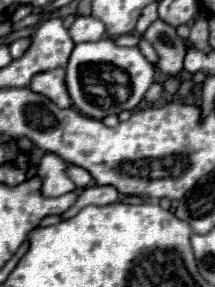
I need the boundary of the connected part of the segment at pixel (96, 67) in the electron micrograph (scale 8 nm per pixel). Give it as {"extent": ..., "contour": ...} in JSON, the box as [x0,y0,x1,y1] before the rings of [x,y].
{"extent":[65,37,155,119],"contour":[[[111,37],[95,43],[77,43],[69,63],[65,67],[65,85],[73,105],[93,117],[105,119],[107,115],[119,115],[125,109],[135,109],[151,87],[155,65],[149,63],[137,47],[121,47]]]}

